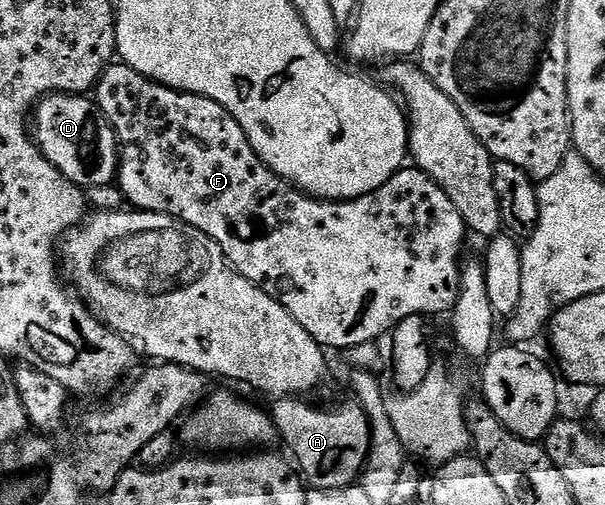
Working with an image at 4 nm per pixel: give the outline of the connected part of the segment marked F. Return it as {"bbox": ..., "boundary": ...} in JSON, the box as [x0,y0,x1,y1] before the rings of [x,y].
{"bbox":[93,64,469,352],"boundary":[[[112,64],[95,85],[93,101],[115,129],[115,136],[119,140],[117,187],[135,205],[132,207],[139,212],[171,214],[177,220],[205,232],[205,236],[209,236],[223,249],[223,255],[236,272],[255,286],[260,286],[269,296],[273,296],[273,300],[277,300],[277,304],[281,304],[281,308],[285,308],[285,312],[289,312],[289,316],[293,316],[293,320],[297,320],[297,324],[301,324],[301,328],[305,328],[305,332],[309,332],[309,336],[313,336],[313,340],[317,340],[328,351],[350,352],[354,346],[379,340],[382,334],[390,335],[395,326],[401,324],[406,317],[428,316],[427,314],[447,316],[457,304],[463,275],[459,257],[463,254],[463,241],[469,238],[469,231],[463,223],[463,217],[453,208],[453,200],[449,200],[443,189],[422,170],[404,168],[395,173],[384,186],[365,196],[348,202],[325,202],[322,198],[313,198],[310,194],[303,193],[281,176],[274,174],[257,156],[257,152],[253,152],[245,132],[237,124],[237,120],[233,120],[230,112],[205,96],[170,90],[168,86],[139,74],[132,66]]]}

